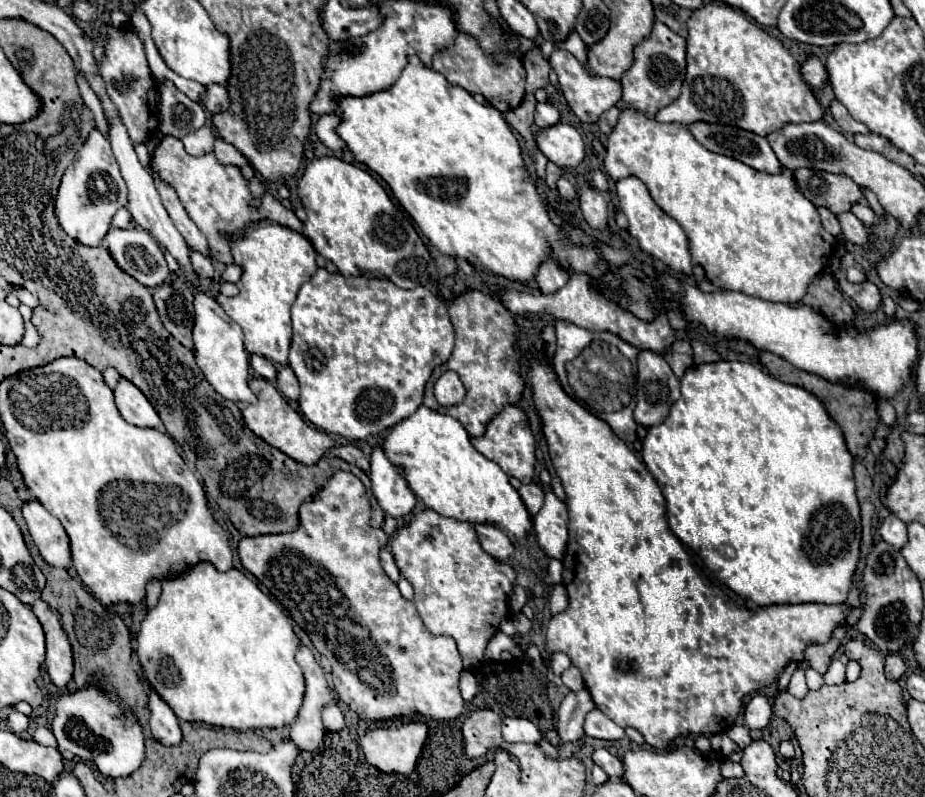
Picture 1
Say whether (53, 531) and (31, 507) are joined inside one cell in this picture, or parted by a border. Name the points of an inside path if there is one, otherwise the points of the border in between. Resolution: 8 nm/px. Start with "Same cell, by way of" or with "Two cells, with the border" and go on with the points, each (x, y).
Same cell, by way of (45, 517)

